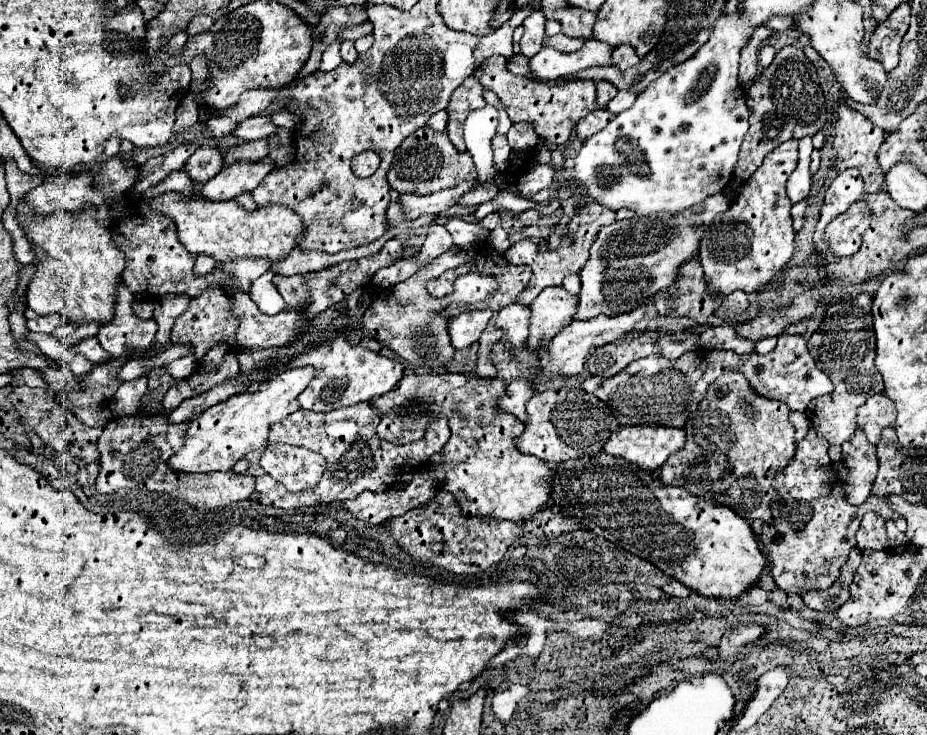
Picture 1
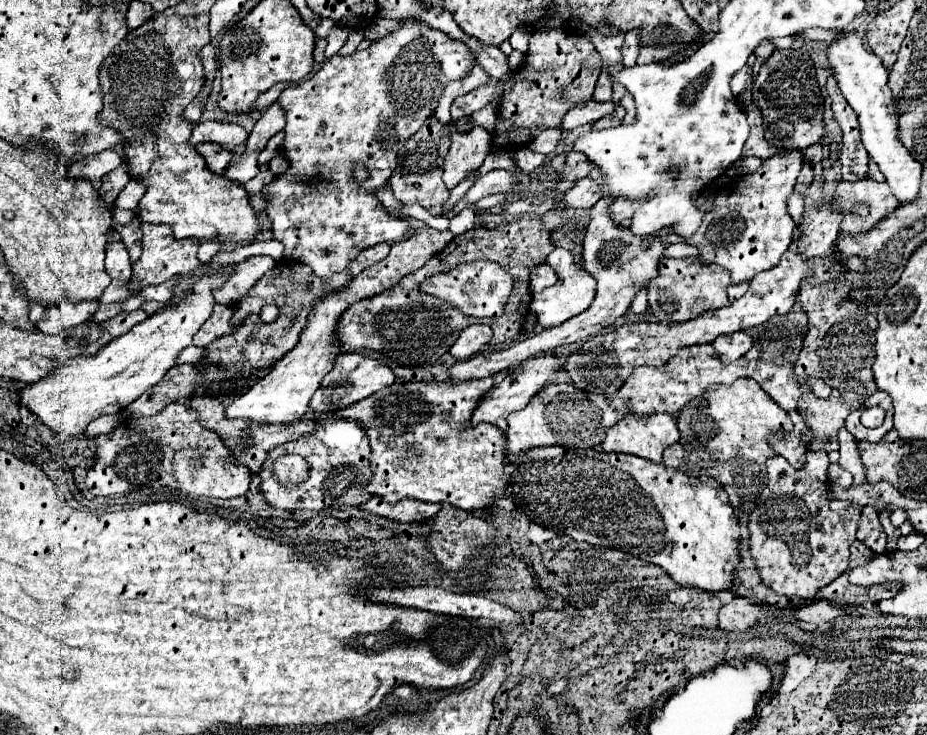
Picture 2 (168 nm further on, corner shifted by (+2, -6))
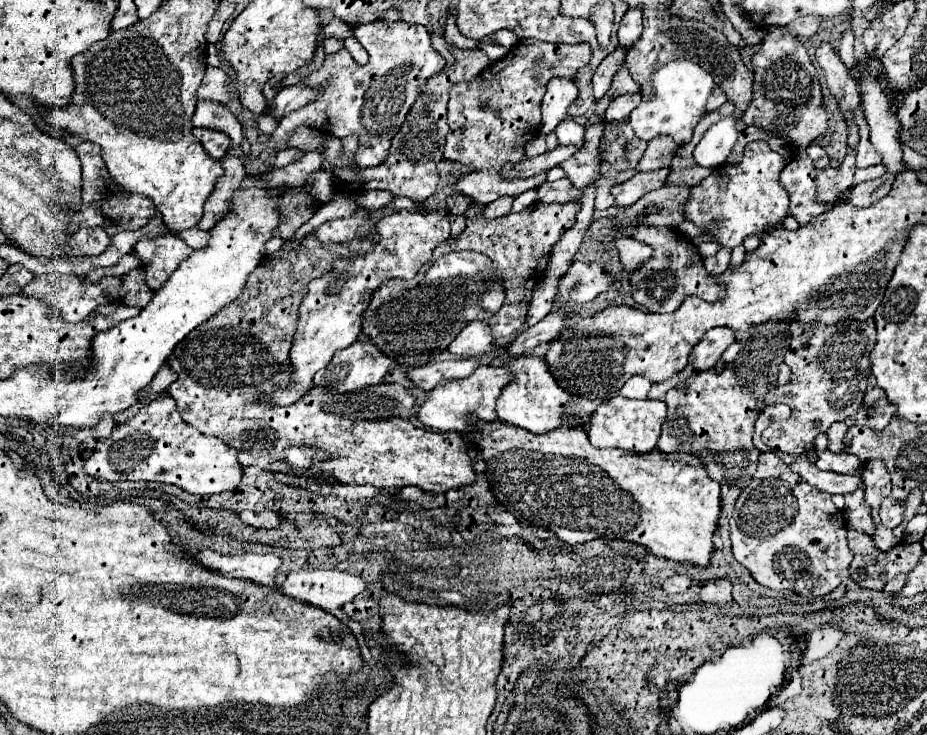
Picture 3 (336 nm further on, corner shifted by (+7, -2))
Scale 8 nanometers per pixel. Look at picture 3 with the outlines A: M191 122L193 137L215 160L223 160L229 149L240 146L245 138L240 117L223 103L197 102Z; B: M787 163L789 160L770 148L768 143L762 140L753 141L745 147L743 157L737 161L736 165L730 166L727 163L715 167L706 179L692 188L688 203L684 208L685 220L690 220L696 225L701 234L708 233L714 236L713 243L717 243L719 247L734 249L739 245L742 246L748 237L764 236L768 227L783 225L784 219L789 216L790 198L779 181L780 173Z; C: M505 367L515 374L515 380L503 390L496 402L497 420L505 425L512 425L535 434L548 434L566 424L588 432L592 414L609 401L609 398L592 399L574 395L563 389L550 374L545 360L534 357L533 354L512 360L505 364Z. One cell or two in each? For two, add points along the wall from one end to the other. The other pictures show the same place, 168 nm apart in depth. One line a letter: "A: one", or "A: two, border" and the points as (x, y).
A: two, border (193, 128), (209, 128), (222, 132), (228, 138), (231, 147)
B: one
C: one

